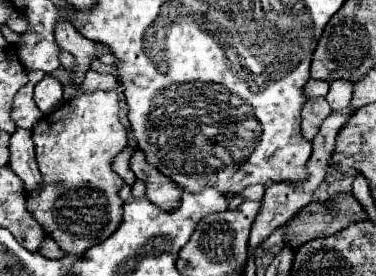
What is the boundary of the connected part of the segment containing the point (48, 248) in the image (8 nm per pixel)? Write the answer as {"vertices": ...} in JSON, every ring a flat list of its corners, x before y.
{"vertices":[[49,236,41,242,39,254,45,256,45,258,63,258,65,256,65,252,61,252,61,248,57,246,57,242,53,238,49,238]]}

